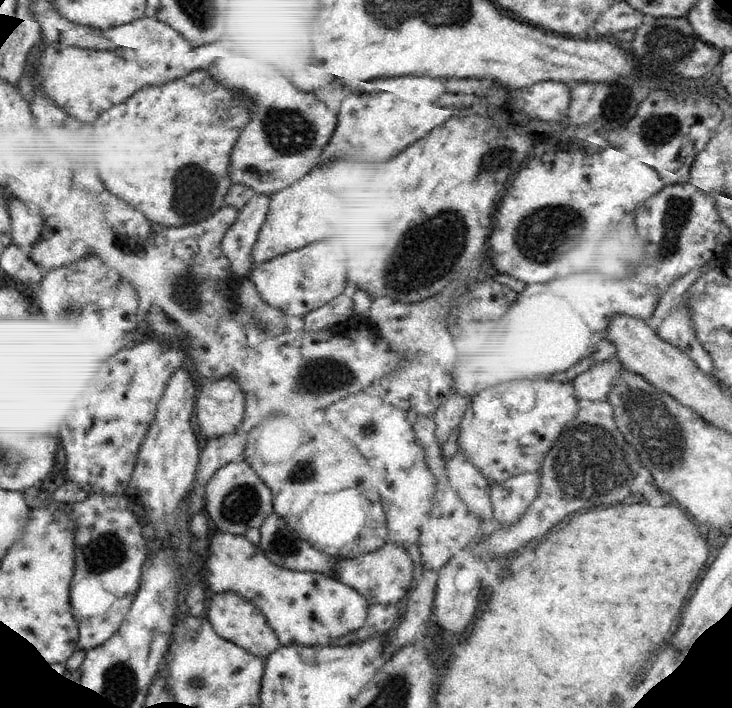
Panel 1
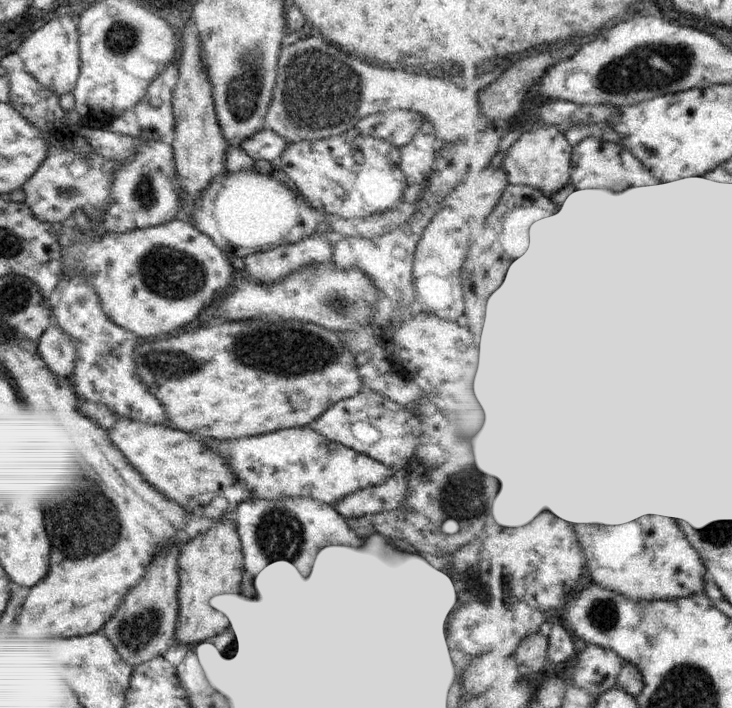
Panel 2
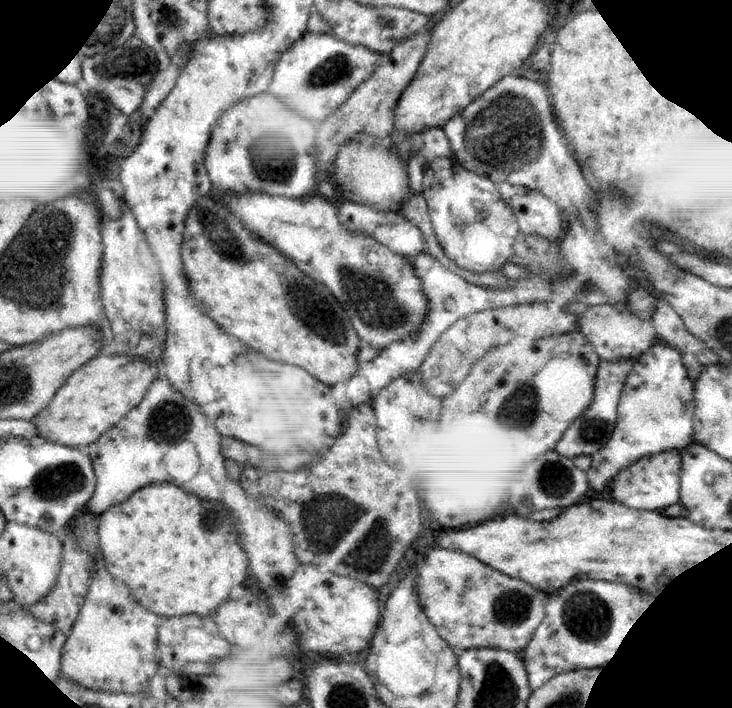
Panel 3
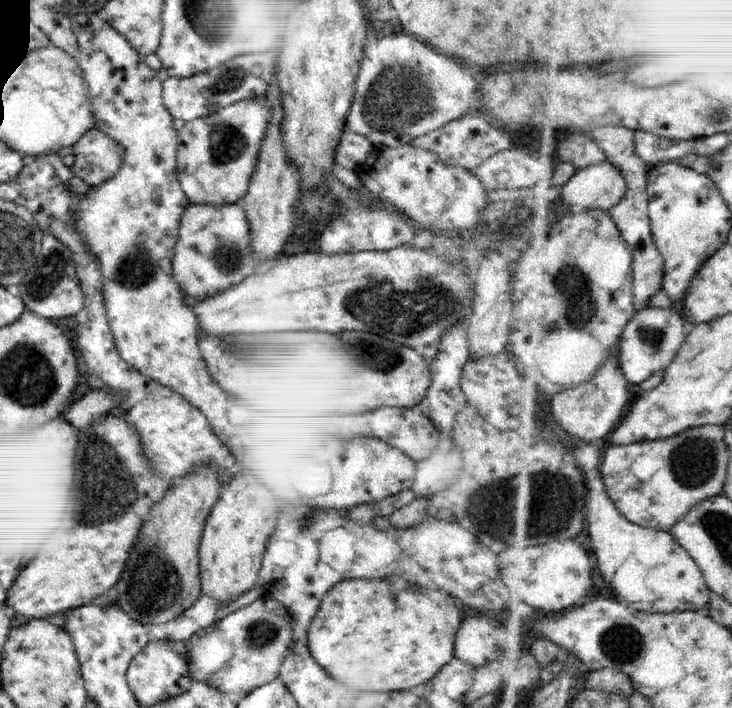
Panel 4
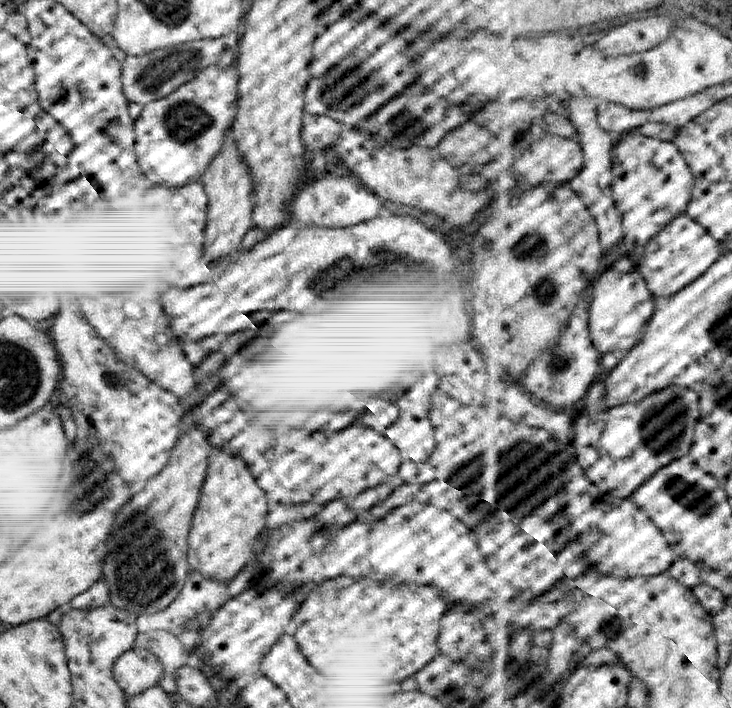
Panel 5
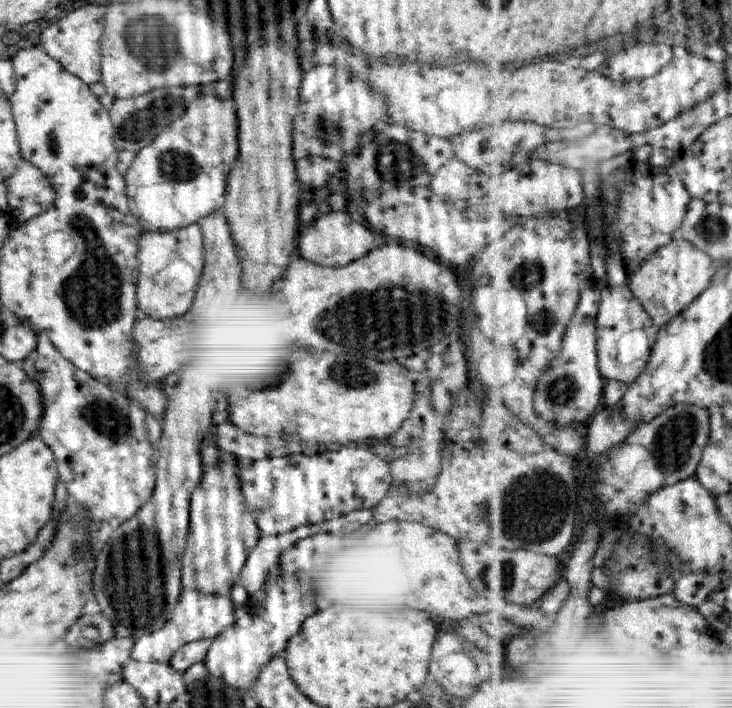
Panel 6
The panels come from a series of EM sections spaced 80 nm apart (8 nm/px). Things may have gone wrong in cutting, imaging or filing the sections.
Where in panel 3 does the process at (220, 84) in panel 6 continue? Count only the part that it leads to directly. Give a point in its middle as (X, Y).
(378, 29)

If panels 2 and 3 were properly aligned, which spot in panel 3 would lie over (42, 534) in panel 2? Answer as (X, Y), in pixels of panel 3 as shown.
(0, 257)

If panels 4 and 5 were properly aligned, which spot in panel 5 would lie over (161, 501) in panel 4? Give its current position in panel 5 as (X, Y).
(146, 498)

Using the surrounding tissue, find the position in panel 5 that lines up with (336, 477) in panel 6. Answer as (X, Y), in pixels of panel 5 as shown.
(349, 453)

